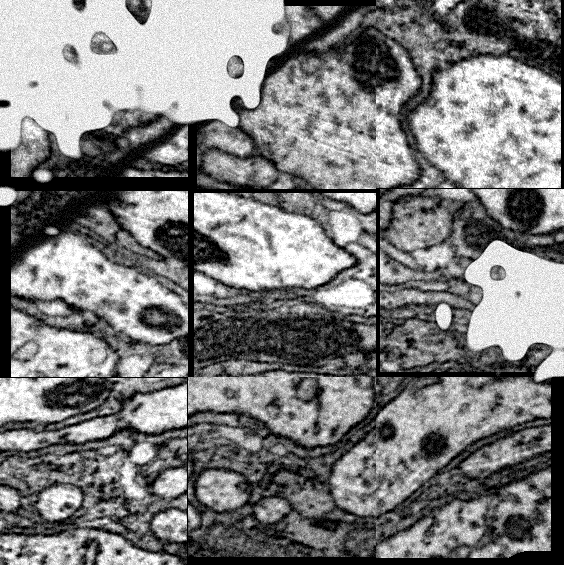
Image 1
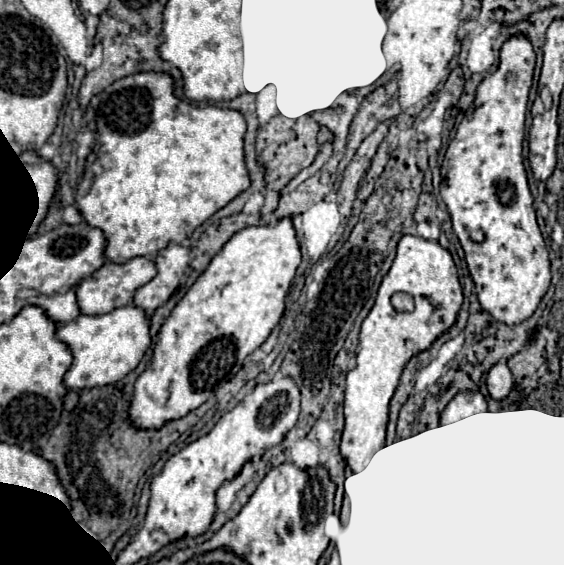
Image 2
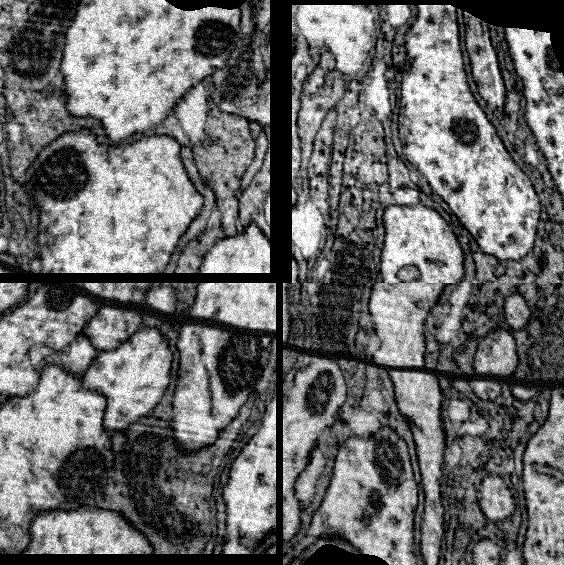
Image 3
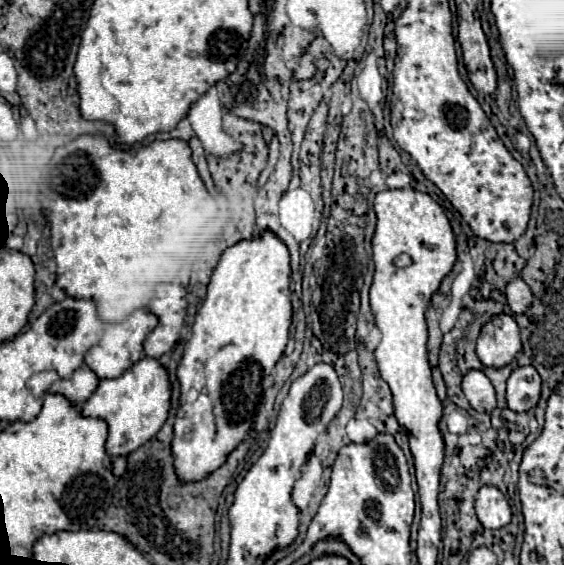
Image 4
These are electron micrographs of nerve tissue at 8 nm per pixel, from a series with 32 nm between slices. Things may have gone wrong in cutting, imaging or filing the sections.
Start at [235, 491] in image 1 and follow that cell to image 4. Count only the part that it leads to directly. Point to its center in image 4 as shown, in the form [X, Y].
[499, 342]

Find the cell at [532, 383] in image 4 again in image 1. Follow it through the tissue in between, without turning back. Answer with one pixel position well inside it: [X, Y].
[176, 526]

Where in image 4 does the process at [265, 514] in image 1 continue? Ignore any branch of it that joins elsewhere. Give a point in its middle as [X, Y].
[519, 296]

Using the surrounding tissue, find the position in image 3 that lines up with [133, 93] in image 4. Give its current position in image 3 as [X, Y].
[118, 91]

